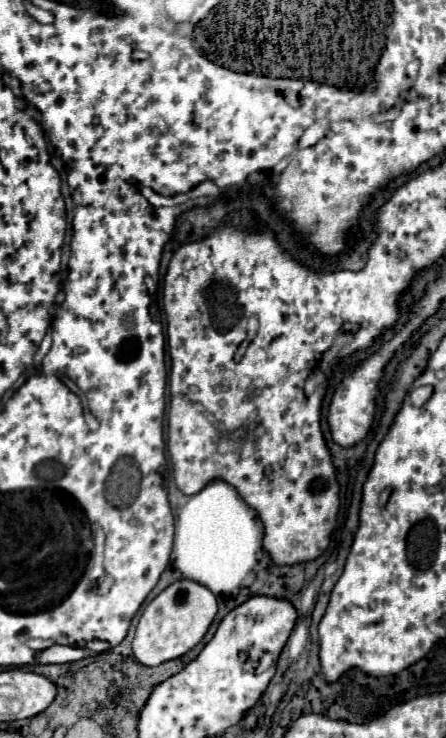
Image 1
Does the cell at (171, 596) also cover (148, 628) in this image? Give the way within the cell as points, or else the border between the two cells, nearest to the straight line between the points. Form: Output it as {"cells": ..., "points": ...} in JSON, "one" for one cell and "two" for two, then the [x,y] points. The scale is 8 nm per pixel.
{"cells":"one","points":[[165,616]]}

